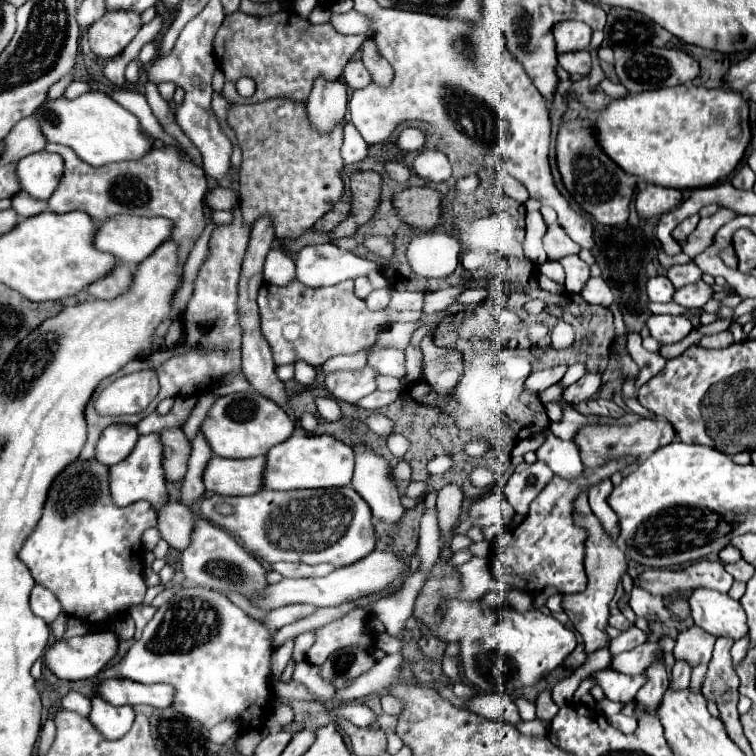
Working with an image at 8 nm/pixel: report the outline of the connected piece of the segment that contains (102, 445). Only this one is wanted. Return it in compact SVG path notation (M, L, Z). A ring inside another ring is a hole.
M116 423L116 425L106 427L96 445L96 459L102 461L104 465L120 463L122 459L126 459L132 453L138 437L140 435L134 425Z

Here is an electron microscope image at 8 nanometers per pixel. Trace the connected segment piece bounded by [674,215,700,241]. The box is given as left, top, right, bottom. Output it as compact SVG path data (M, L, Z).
M694 215L694 217L688 217L678 229L674 229L674 237L678 239L678 241L684 241L694 229L696 229L696 225L698 225L698 221L700 221L700 215Z

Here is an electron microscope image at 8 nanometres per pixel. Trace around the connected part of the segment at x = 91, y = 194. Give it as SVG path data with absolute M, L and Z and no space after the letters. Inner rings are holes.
M48 143L46 151L62 155L66 171L64 177L48 201L50 211L70 213L84 211L94 221L106 221L114 215L146 215L146 217L166 217L174 221L174 243L178 245L178 263L186 263L190 249L196 239L202 235L206 217L204 217L204 195L206 175L204 169L194 165L188 157L180 157L174 147L152 149L142 161L122 161L106 167L92 167L76 157L76 153L66 145Z

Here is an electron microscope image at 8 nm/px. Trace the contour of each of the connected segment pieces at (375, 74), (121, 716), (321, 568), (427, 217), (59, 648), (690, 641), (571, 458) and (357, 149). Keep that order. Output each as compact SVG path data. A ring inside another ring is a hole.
M366 39L362 47L362 61L366 65L366 69L372 75L372 81L378 85L390 85L390 77L392 77L392 69L388 65L388 61L380 55L374 43L370 39Z
M92 697L92 711L90 719L94 721L94 727L108 739L118 739L130 731L130 725L134 721L136 713L130 705L110 705L102 697Z
M274 563L274 571L278 571L282 577L320 577L330 573L334 567L330 563L322 565L304 565L304 563Z
M410 187L394 195L398 217L414 229L432 231L440 221L442 193L430 187Z
M112 631L88 633L82 637L72 637L68 641L56 641L46 653L46 663L58 679L92 679L116 657L118 643L118 635Z
M692 625L678 633L676 647L674 647L674 659L684 661L690 667L696 667L700 663L710 661L712 647L714 647L714 635Z
M546 429L546 441L538 449L538 457L544 459L552 471L566 481L574 481L582 475L582 461L578 457L576 445L572 441L558 439L550 429Z
M352 123L344 125L344 143L342 143L342 159L344 163L356 163L368 157L368 143L362 141L362 135L354 129Z

